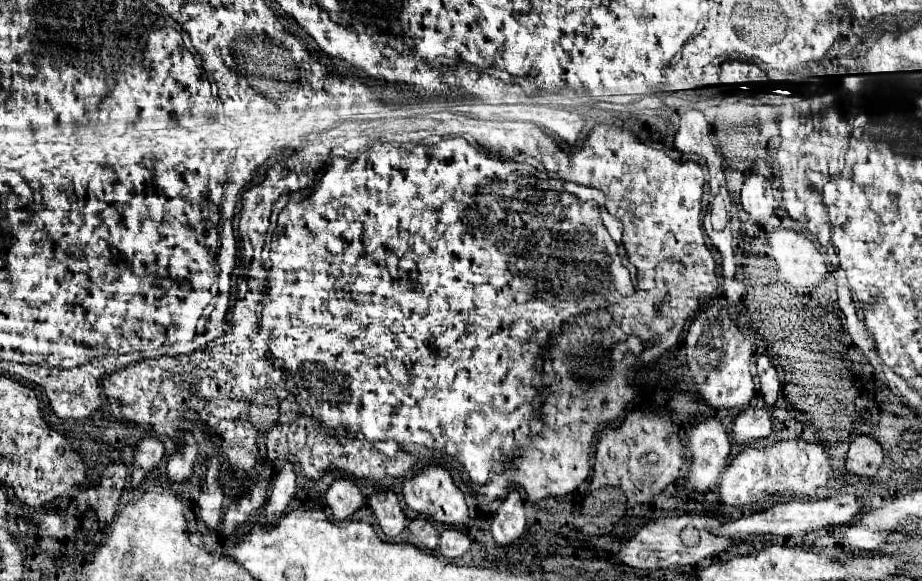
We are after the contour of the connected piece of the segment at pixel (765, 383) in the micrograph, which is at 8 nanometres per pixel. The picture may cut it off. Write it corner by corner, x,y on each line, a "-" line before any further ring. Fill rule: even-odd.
766,355
758,357
758,377
760,377
760,383
762,383
762,397
766,401
768,407
772,407
778,399
778,393
782,389
780,385
780,377
778,377
778,371
776,367
770,363
770,359
766,359

